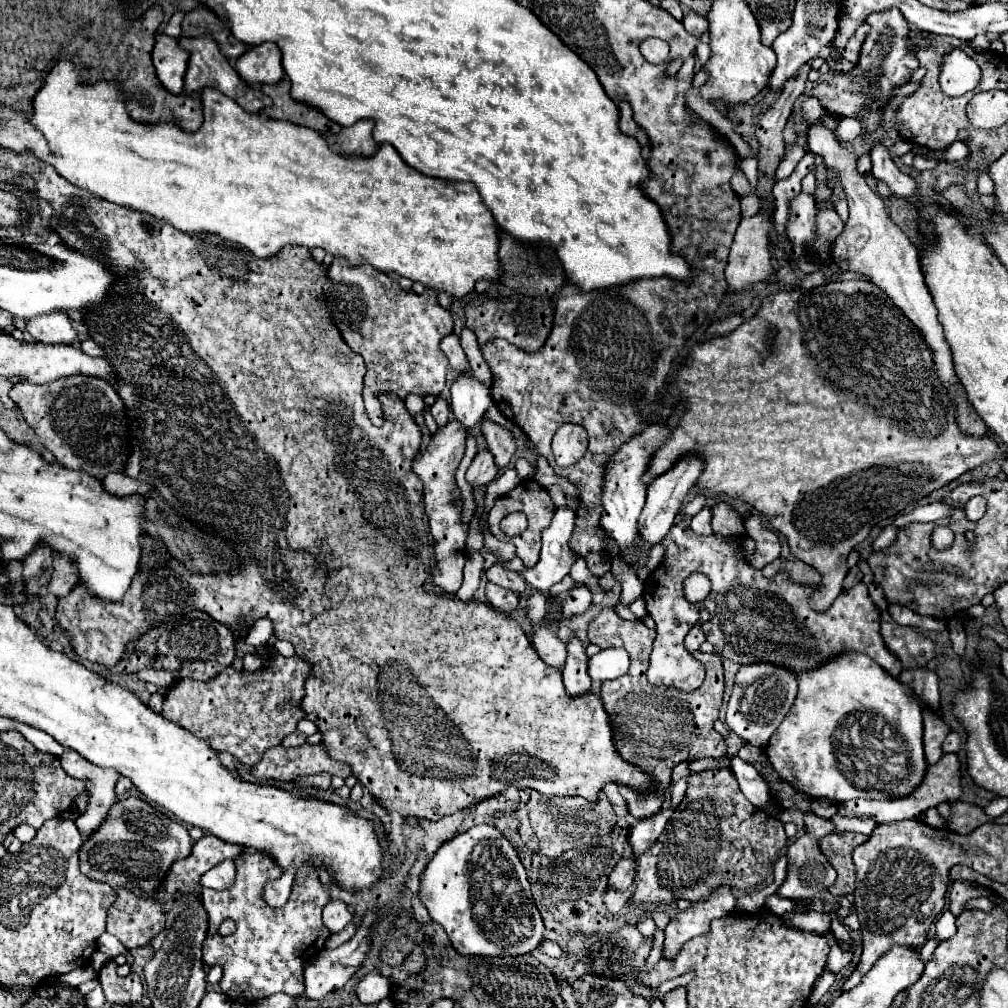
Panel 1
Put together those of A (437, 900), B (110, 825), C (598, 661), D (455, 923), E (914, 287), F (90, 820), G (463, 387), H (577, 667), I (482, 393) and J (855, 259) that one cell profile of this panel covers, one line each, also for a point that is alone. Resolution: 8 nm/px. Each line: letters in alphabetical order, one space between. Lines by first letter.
A D
B
C
E J
F
G I
H

